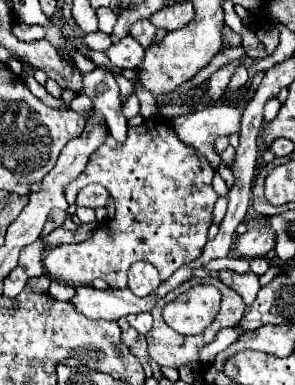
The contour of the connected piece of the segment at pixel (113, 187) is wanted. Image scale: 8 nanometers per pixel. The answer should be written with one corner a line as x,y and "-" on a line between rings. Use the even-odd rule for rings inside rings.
150,117
138,127
130,127
126,141
118,143
110,133
98,151
88,161
88,167
84,173
72,181
64,191
69,205
76,203
78,193
88,183
100,183
108,189
108,193
116,201
116,215
114,219
106,219
98,223
94,235
82,243
74,245
58,245
50,249
44,257
44,273
58,283
68,285
88,285
94,279
104,279
108,287
124,289
127,287
128,267
134,261
150,261
162,279
168,279
178,267
194,261
200,257
202,247
208,241
208,227
212,225
212,207
218,199
216,191
212,189
212,177
214,169
210,167
206,157
200,157
192,147
184,145
176,133
174,127
170,127
170,121
162,117

